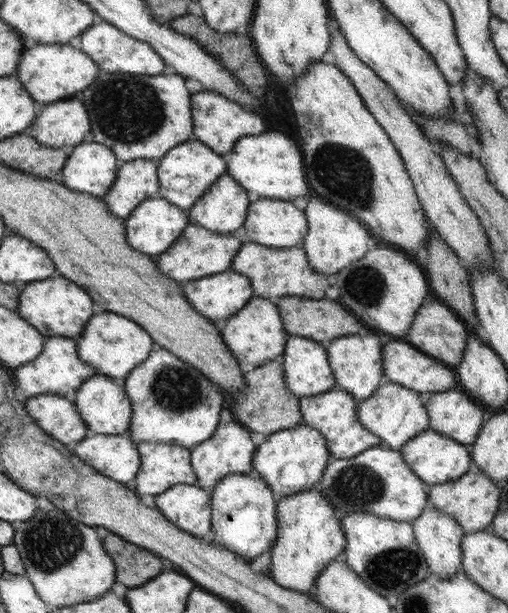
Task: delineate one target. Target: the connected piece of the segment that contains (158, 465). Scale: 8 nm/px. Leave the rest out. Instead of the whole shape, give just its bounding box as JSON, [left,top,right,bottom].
[134,443,197,496]

